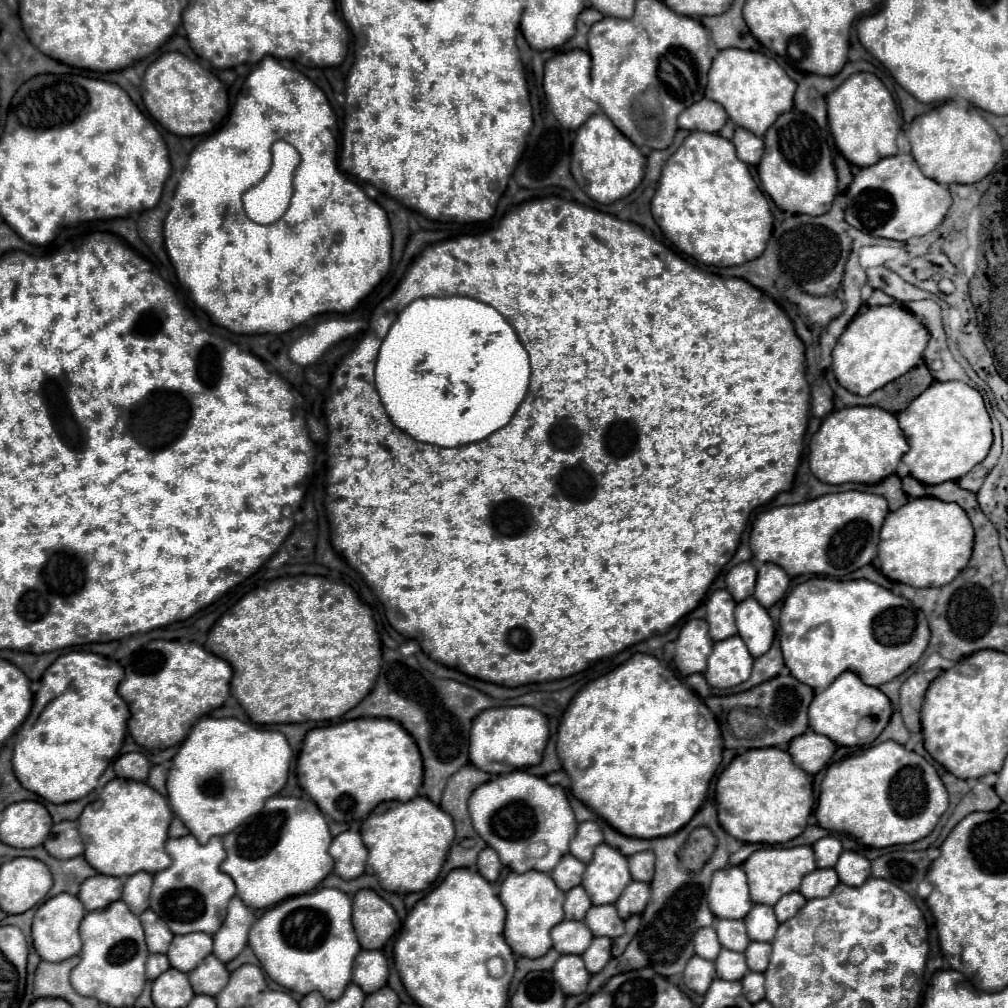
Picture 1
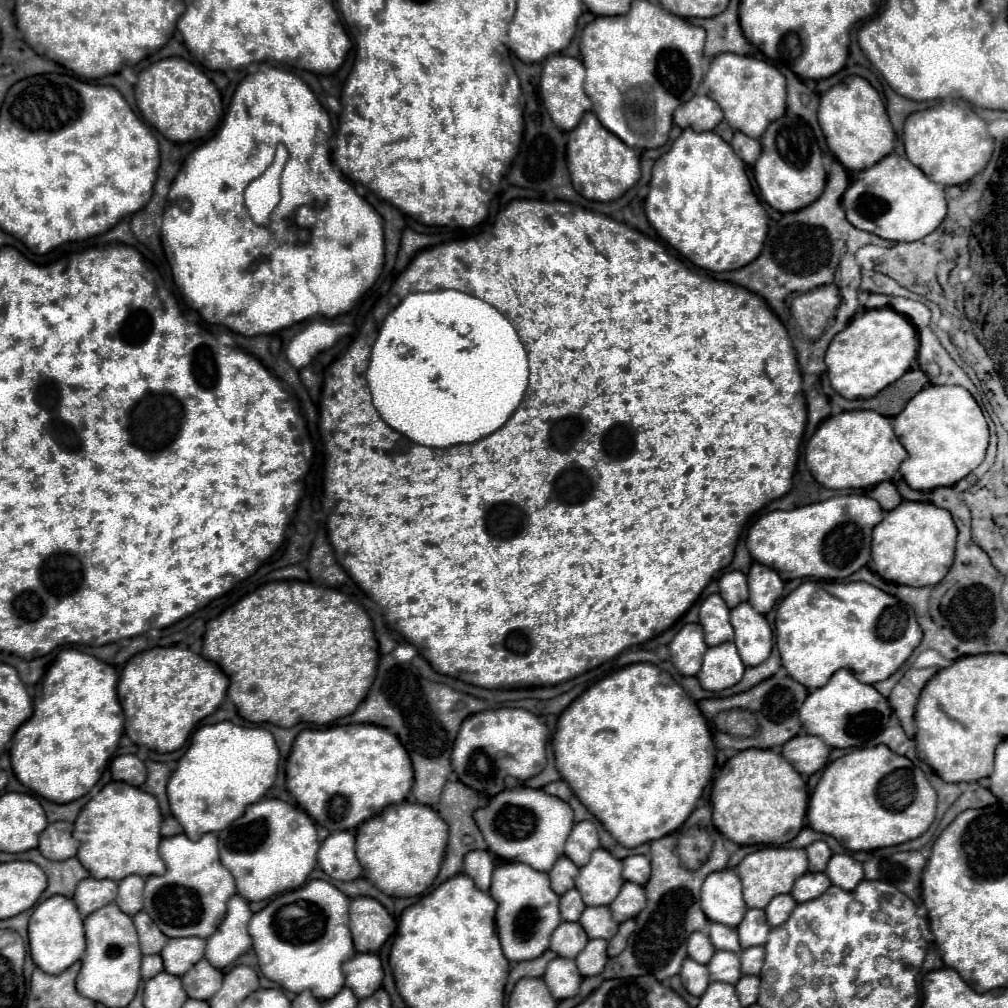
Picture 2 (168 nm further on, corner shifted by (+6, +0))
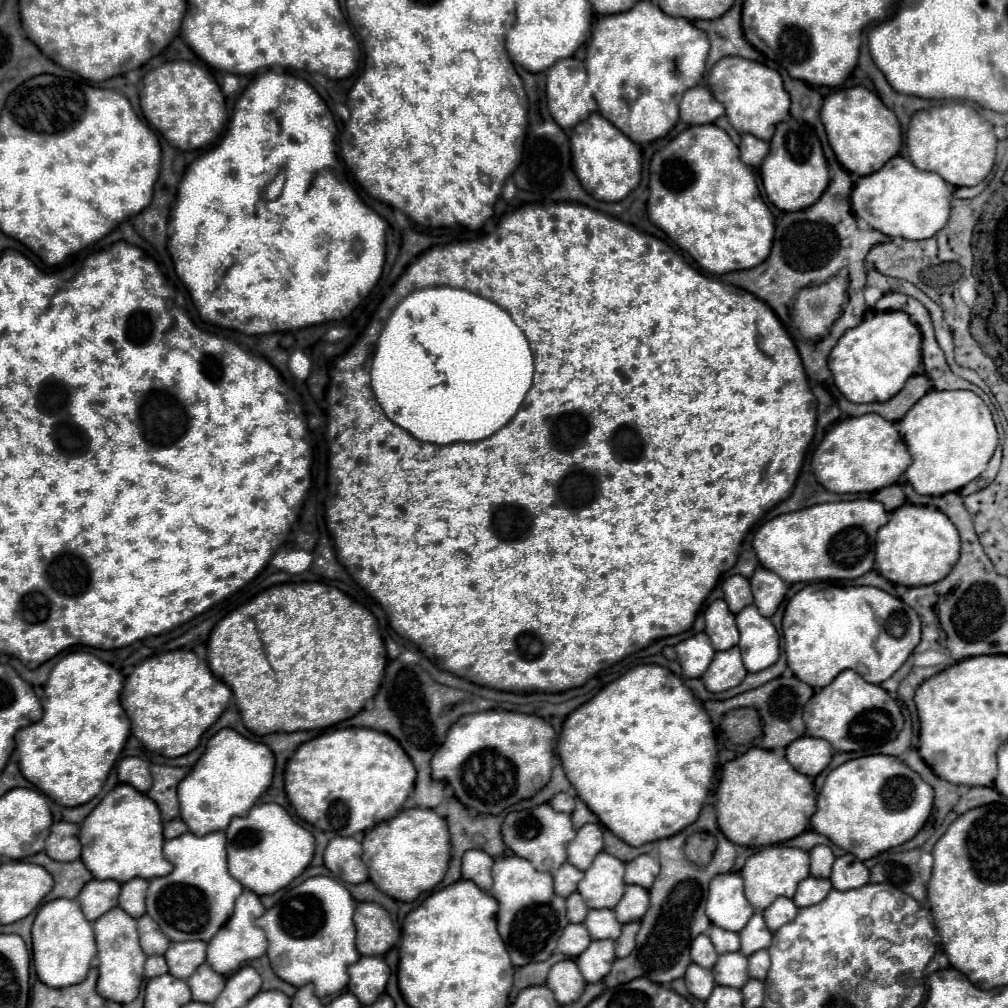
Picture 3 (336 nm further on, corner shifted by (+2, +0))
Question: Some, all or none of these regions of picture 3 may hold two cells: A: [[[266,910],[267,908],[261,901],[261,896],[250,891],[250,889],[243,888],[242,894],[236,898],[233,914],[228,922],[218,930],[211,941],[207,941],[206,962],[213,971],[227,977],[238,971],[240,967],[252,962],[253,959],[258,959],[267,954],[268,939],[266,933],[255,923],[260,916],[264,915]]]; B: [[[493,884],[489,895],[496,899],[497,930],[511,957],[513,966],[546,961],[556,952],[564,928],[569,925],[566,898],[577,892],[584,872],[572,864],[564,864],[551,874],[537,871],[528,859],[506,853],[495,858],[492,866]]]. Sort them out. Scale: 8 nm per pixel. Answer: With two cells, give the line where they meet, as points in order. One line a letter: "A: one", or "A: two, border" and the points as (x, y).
A: one
B: two, border (551, 873), (553, 890), (565, 898)

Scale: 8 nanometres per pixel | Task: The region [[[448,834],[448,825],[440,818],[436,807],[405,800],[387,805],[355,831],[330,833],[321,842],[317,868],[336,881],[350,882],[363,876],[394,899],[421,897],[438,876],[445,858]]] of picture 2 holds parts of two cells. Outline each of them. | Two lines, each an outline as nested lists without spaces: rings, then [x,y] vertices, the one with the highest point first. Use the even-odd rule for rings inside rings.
[[[402,803],[387,805],[380,813],[370,817],[355,829],[355,852],[362,866],[363,878],[371,881],[382,893],[392,898],[413,897],[427,893],[434,879],[438,876],[441,863],[445,858],[449,829],[445,821],[440,818],[436,807],[425,806],[421,803]]]
[[[353,830],[330,833],[321,842],[317,853],[317,868],[336,881],[350,882],[359,879],[362,866],[356,857]]]

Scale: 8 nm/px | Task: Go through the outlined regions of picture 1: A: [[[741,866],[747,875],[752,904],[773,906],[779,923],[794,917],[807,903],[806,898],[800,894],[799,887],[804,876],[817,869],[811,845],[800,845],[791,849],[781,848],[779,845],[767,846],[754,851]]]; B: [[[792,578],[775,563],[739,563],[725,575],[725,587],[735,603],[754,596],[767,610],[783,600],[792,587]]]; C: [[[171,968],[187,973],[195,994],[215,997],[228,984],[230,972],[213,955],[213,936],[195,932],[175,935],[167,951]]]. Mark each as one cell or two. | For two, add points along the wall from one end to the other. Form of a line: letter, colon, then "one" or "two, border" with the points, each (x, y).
A: two, border (798, 891), (786, 892), (773, 906)
B: two, border (757, 565), (756, 580), (753, 595)
C: two, border (212, 954), (208, 954), (187, 974)

